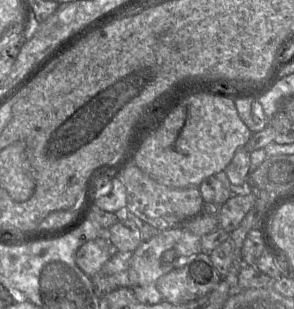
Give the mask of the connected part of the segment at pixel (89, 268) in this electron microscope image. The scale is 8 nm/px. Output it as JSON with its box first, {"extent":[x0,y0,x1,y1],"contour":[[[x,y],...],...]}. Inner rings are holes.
{"extent":[75,238,114,277],"contour":[[[97,238],[84,243],[75,254],[76,265],[93,277],[109,260],[114,249],[107,239]]]}

